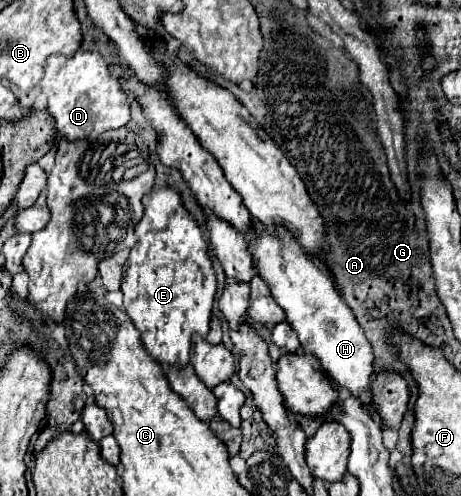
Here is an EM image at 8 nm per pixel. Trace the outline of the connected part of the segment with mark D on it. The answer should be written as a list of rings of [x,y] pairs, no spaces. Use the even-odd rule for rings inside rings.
[[[77,52],[71,58],[51,56],[45,64],[45,74],[41,80],[41,90],[47,94],[47,112],[53,118],[55,130],[67,138],[69,142],[75,140],[95,140],[99,134],[107,130],[117,130],[129,122],[129,100],[127,94],[121,90],[117,78],[109,74],[107,62],[95,52]]]

